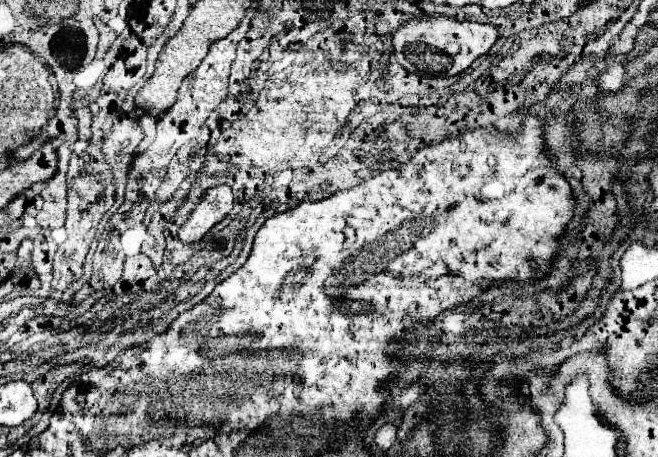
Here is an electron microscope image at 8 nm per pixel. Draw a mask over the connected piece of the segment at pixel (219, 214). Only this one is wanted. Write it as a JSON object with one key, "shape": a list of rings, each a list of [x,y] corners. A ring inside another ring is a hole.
{"shape":[[[226,184],[210,188],[202,198],[202,202],[196,206],[196,210],[190,214],[190,218],[182,224],[178,238],[184,244],[200,242],[214,224],[218,224],[222,218],[230,214],[232,206],[234,206],[234,196]]]}

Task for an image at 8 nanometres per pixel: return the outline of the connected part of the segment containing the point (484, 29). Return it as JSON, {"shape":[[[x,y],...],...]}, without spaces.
{"shape":[[[424,18],[412,20],[398,28],[392,36],[396,60],[412,74],[448,78],[464,72],[476,58],[486,54],[494,42],[500,38],[500,32],[490,24],[478,22],[460,22],[454,18]]]}

